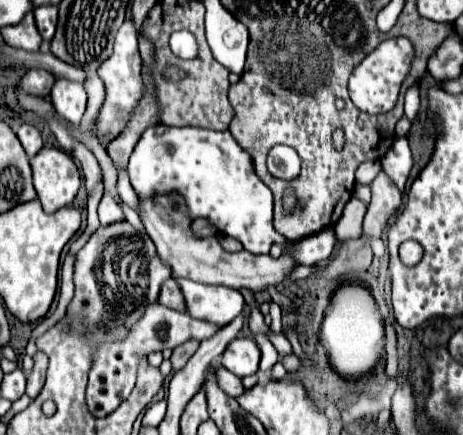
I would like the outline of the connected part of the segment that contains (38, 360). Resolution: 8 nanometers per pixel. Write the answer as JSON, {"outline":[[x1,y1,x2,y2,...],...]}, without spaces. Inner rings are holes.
{"outline":[[39,350,39,352,33,356,33,360,35,360,35,366,33,366,33,370,31,370,29,378,27,378,27,396,31,396,31,400,37,398,37,394,41,392,41,388,43,388,43,384,45,384,47,354]]}

